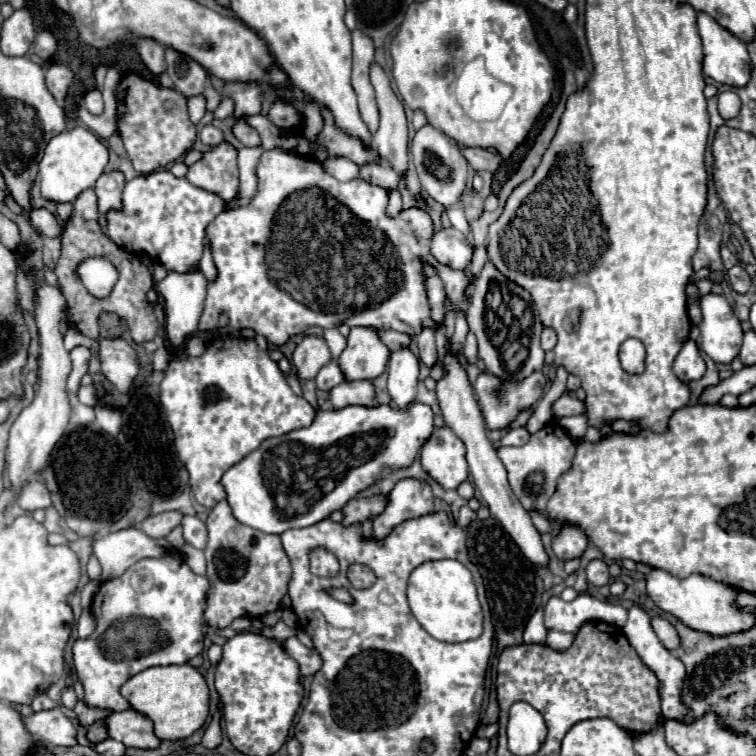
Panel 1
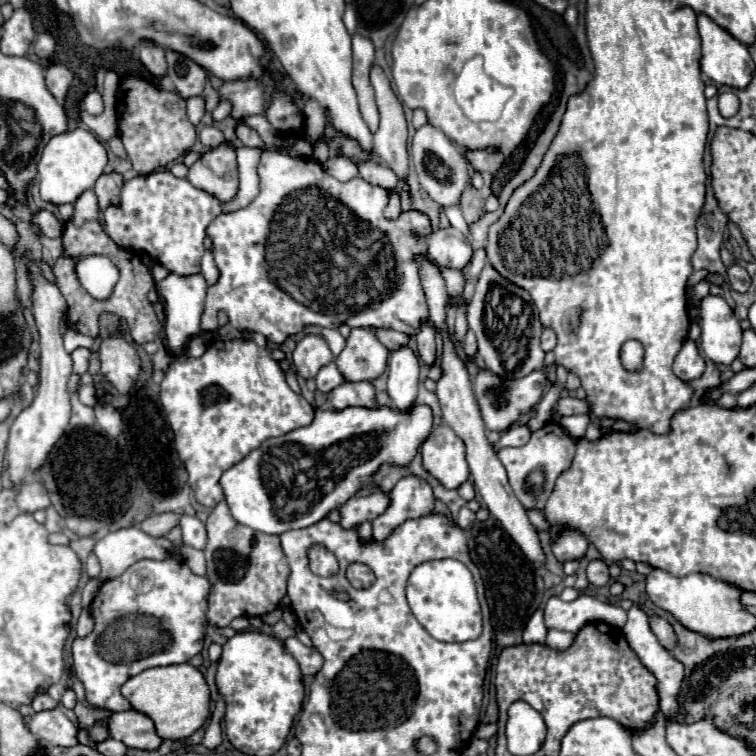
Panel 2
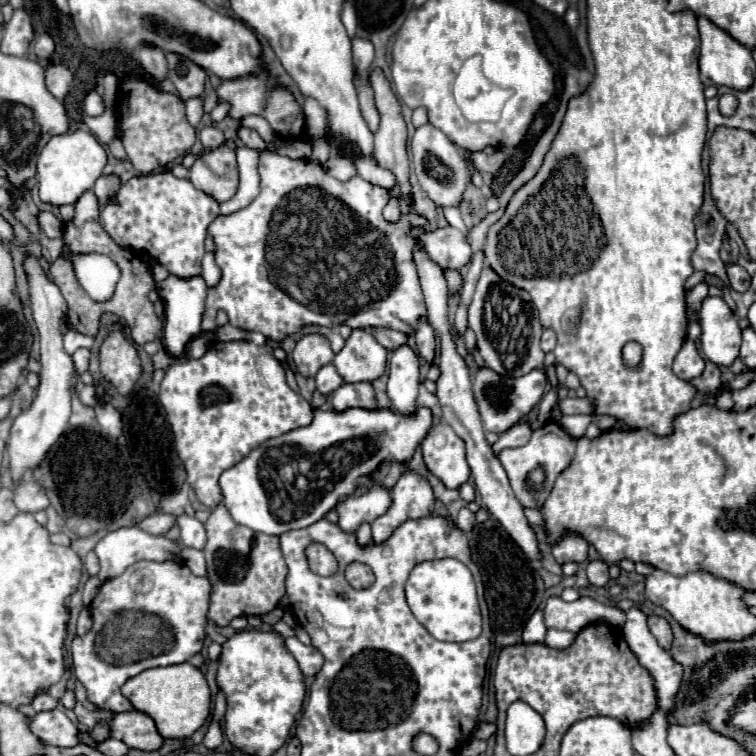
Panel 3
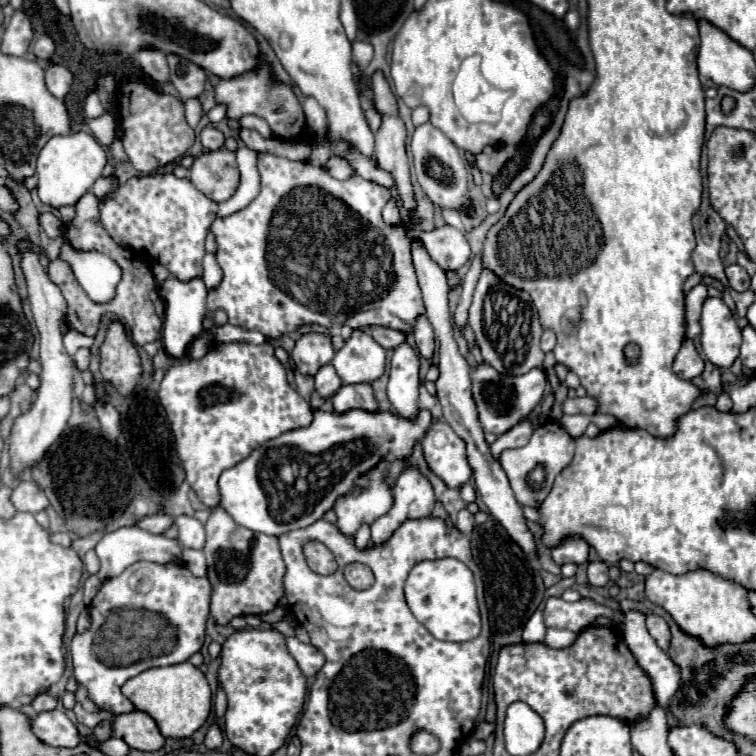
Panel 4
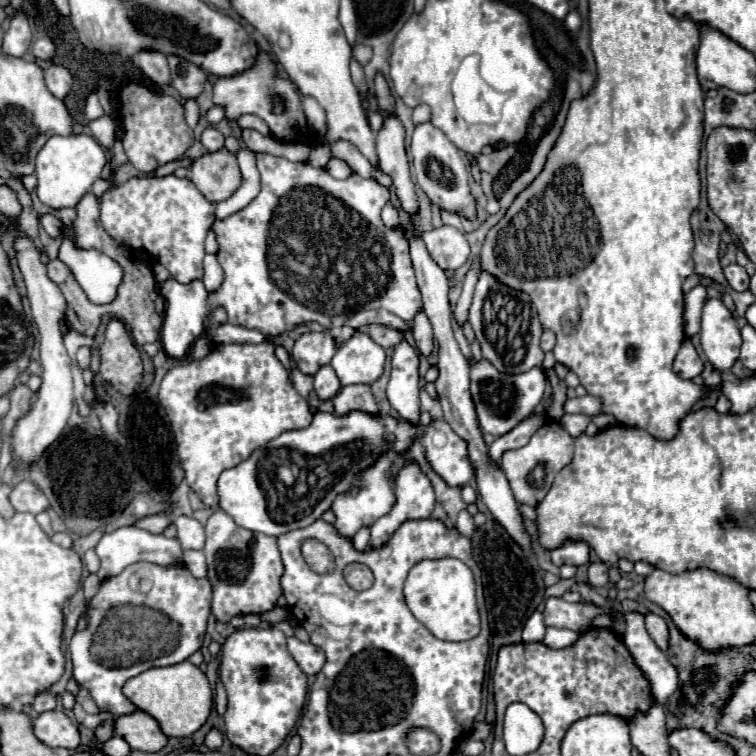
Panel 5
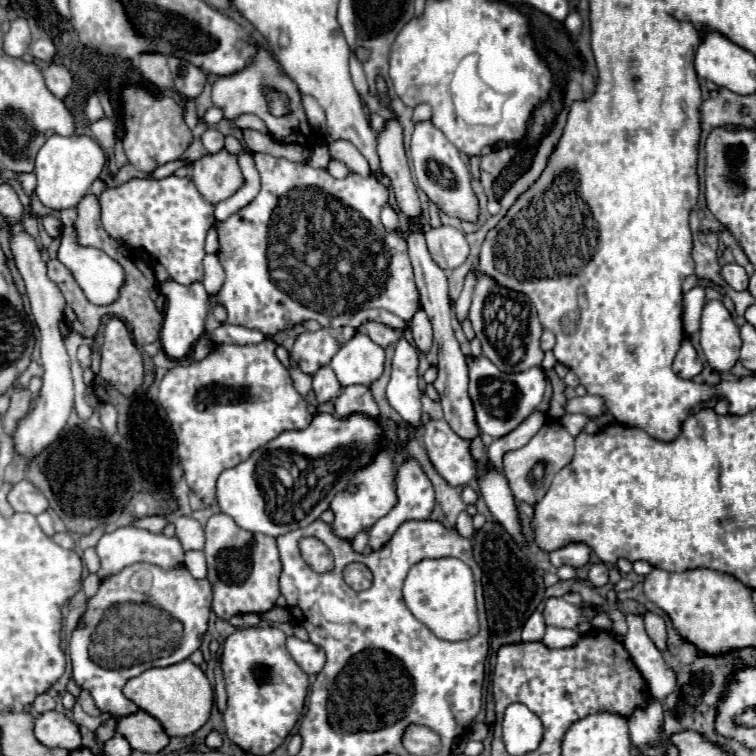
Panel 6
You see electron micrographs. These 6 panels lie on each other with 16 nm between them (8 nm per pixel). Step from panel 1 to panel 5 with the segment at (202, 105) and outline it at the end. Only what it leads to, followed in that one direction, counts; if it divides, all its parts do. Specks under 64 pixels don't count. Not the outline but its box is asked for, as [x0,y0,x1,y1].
[186,100,200,128]

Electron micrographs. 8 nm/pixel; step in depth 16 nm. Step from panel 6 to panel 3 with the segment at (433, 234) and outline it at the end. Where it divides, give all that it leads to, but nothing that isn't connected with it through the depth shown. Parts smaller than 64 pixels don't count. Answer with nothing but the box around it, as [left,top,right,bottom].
[424,226,472,270]

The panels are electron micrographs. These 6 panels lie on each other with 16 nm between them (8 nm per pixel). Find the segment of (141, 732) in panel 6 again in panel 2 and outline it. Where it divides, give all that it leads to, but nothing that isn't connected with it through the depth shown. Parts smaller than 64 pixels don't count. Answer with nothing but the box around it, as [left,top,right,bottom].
[108,710,162,750]

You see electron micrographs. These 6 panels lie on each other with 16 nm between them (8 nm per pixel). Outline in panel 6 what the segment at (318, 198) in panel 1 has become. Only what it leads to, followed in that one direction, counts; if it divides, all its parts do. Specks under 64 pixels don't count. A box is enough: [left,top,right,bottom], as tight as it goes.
[210,154,420,338]

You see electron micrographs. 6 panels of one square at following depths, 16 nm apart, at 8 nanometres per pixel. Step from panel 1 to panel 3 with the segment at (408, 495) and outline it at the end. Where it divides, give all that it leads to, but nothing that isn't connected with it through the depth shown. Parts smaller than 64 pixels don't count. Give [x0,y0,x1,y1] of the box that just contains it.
[372,472,434,542]

